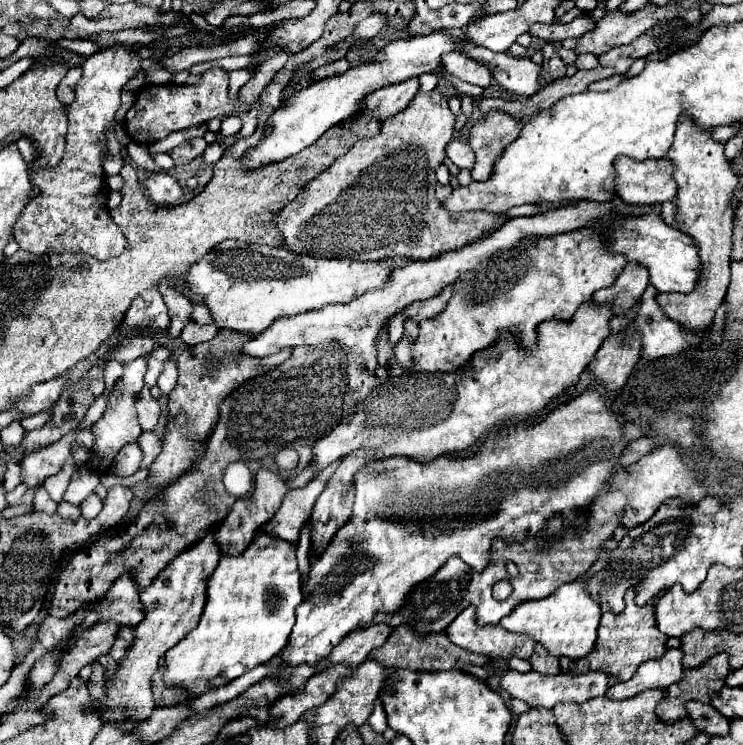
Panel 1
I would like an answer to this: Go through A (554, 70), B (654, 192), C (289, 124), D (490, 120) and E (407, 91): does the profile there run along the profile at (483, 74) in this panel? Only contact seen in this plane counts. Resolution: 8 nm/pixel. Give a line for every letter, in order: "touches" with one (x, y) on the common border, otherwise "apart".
A: apart
B: apart
C: touches (446, 53)
D: apart
E: apart

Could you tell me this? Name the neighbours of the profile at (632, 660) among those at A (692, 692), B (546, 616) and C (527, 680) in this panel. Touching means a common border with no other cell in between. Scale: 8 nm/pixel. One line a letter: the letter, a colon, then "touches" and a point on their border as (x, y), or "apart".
A: apart
B: touches (594, 643)
C: touches (585, 672)

